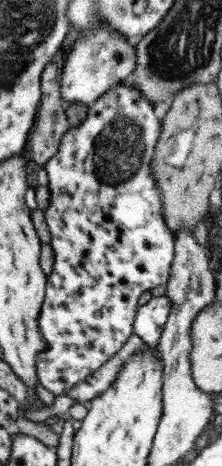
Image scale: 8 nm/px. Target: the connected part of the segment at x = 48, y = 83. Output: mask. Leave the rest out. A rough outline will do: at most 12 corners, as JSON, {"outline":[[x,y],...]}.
{"outline":[[58,65],[39,79],[41,101],[28,145],[38,166],[58,150],[69,128]]}

